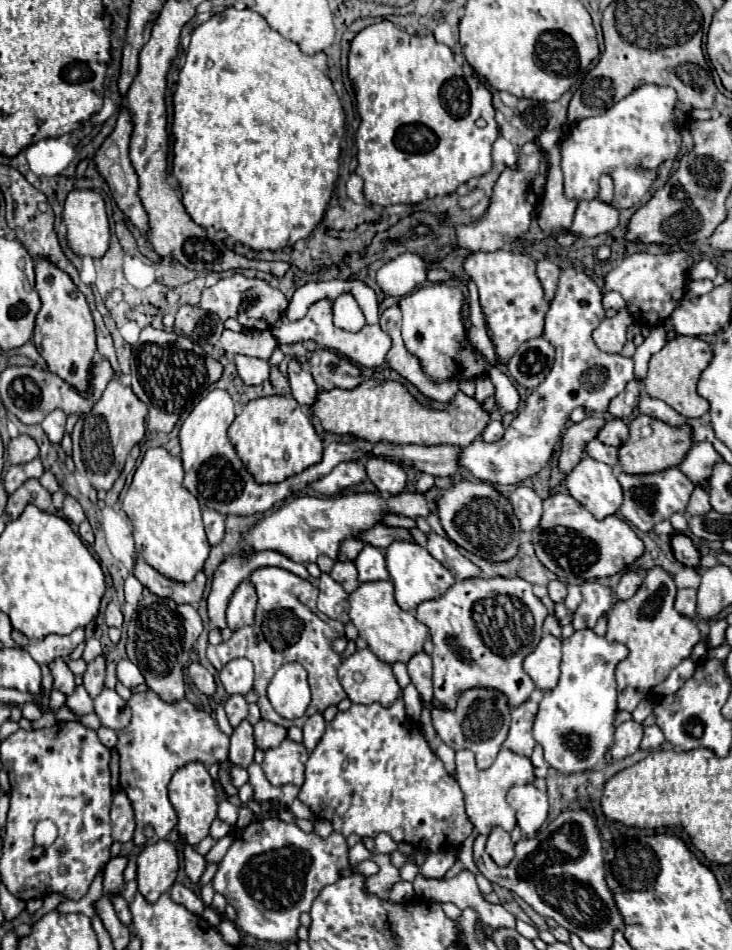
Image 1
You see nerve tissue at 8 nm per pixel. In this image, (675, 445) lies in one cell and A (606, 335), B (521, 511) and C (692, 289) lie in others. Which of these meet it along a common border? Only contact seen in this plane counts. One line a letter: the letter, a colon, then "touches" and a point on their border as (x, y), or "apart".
A: apart
B: apart
C: apart

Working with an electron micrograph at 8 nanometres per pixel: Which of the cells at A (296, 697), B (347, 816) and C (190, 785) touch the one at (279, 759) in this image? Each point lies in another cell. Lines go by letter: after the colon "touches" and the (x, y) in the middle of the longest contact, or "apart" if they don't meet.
A: apart
B: touches (303, 770)
C: apart

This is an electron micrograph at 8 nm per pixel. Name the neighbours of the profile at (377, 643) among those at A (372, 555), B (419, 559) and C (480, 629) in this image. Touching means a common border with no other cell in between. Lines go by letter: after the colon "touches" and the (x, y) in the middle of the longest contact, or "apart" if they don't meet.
A: touches (374, 580)
B: touches (396, 601)
C: touches (422, 623)

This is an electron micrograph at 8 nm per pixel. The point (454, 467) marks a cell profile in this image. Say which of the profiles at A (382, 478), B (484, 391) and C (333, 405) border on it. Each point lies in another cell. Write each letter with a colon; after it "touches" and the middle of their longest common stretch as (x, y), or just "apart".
A: touches (387, 459)
B: apart
C: touches (418, 444)

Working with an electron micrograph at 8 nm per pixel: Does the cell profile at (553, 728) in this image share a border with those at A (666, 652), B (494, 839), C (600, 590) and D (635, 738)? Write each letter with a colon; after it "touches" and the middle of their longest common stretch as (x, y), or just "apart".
A: touches (617, 666)
B: apart
C: touches (583, 628)
D: touches (613, 738)

